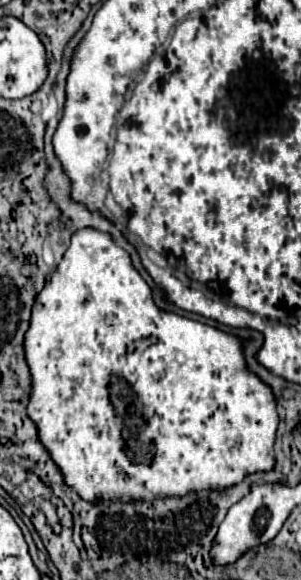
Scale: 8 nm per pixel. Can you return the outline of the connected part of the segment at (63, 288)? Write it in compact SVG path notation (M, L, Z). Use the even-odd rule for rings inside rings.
M80 229L72 235L72 243L58 265L56 271L50 273L48 285L38 293L36 305L32 309L32 325L26 333L24 341L28 365L32 371L32 397L28 405L28 415L38 427L40 441L46 445L54 463L62 469L66 485L74 487L76 493L94 501L98 497L116 501L116 499L146 499L166 497L166 495L184 495L192 489L214 489L214 487L230 487L244 479L246 473L268 471L274 465L270 455L274 433L278 425L276 403L272 401L272 391L258 377L254 377L244 363L240 341L228 333L222 333L204 323L192 321L188 317L178 317L174 313L160 311L152 301L152 291L148 283L140 277L140 273L132 267L128 253L114 245L112 237L94 229Z

